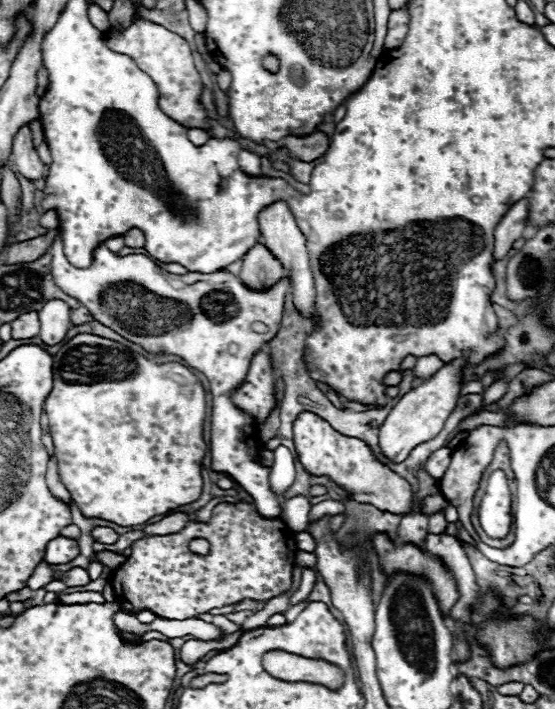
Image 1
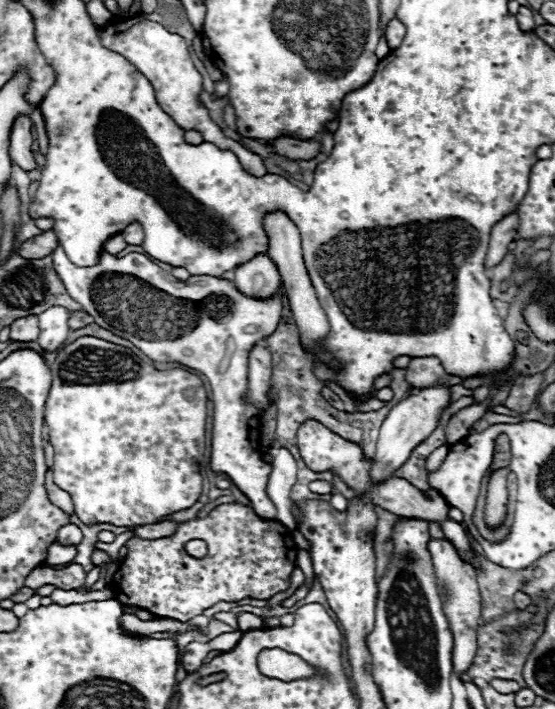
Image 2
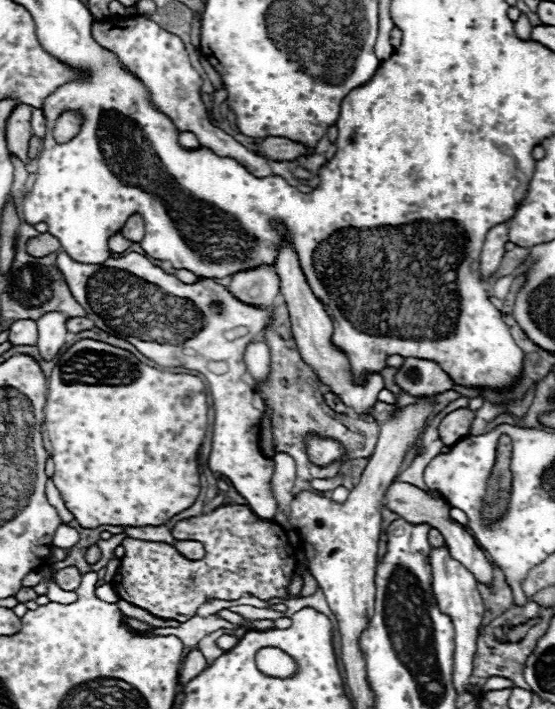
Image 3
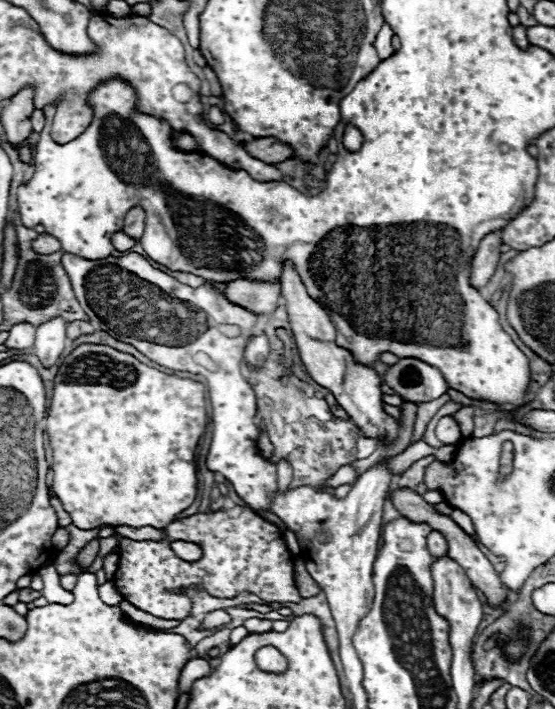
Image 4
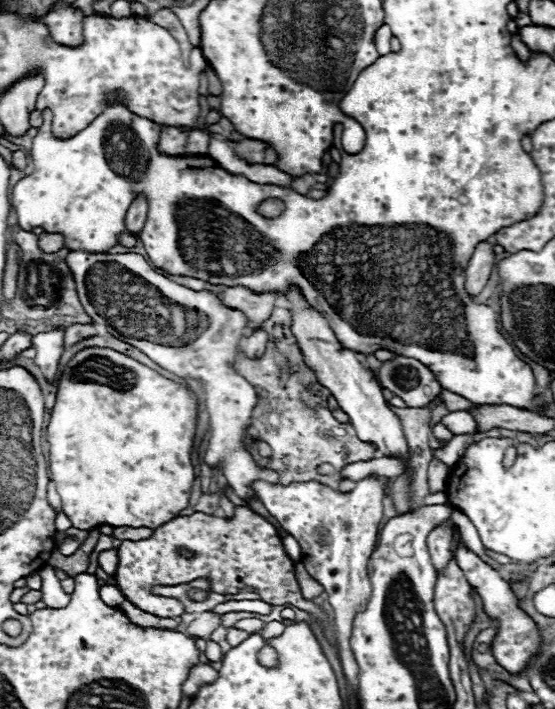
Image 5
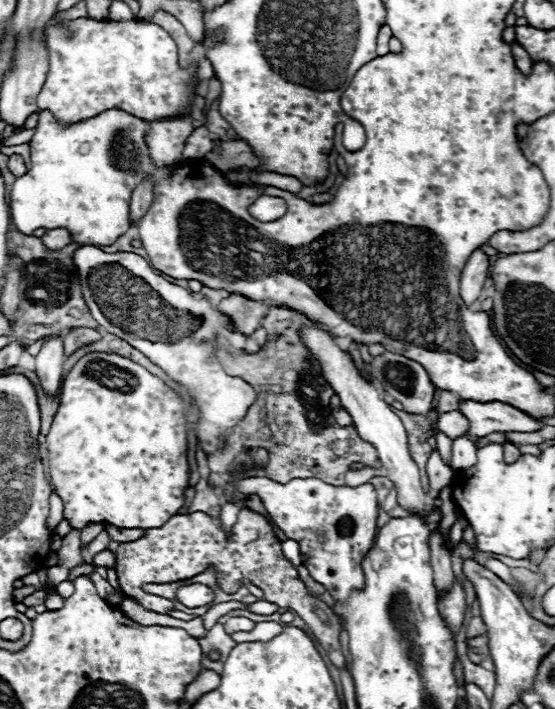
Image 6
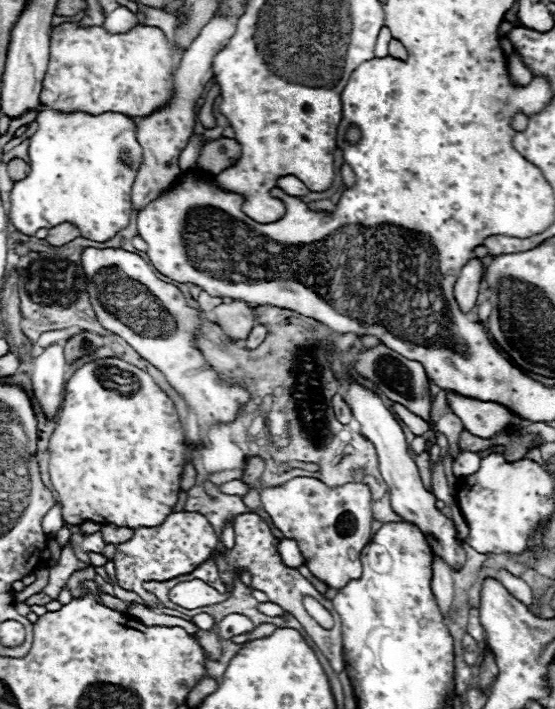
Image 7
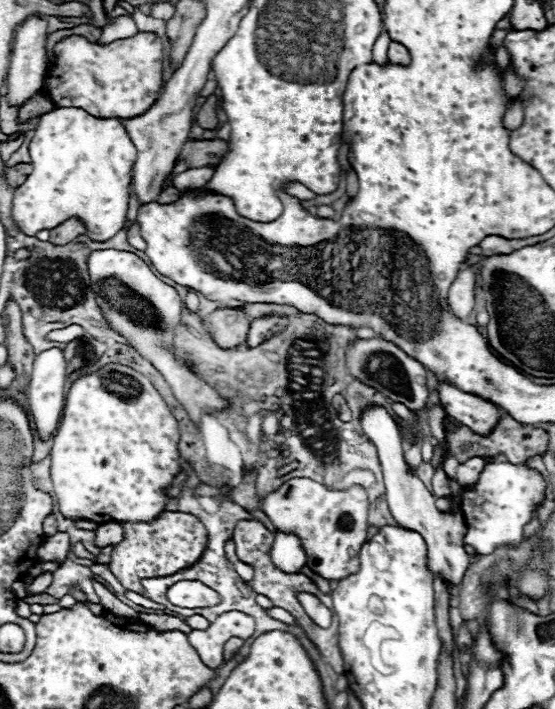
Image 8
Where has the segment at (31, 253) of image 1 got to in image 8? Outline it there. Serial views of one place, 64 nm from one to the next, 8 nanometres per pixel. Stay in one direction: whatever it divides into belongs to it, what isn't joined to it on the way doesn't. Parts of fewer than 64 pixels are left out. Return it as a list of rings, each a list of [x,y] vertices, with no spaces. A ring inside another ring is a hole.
[[[70,218],[70,220],[66,220],[60,226],[50,230],[50,242],[62,246],[62,244],[68,244],[70,240],[74,240],[76,236],[80,236],[84,232],[86,232],[84,224],[80,220],[76,220],[76,218]]]

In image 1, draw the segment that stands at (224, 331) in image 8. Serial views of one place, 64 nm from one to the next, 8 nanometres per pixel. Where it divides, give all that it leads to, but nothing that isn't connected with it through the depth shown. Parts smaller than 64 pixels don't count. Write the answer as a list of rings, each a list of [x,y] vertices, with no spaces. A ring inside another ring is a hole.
[[[258,242],[246,252],[238,276],[242,276],[248,288],[270,288],[270,284],[284,276],[284,266],[262,242]]]

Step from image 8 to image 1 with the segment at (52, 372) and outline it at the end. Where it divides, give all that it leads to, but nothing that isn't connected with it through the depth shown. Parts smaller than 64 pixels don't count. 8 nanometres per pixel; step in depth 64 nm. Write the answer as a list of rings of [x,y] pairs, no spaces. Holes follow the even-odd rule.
[[[48,300],[40,314],[40,338],[54,346],[66,338],[68,328],[72,326],[70,322],[70,306],[62,300]]]

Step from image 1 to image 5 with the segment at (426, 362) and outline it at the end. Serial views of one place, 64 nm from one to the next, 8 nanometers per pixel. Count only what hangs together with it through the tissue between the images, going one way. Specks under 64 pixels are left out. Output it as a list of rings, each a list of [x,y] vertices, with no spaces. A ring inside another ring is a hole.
[[[396,356],[390,362],[382,362],[382,368],[376,376],[380,386],[392,390],[406,402],[408,408],[422,408],[442,392],[442,386],[432,370],[406,356]]]

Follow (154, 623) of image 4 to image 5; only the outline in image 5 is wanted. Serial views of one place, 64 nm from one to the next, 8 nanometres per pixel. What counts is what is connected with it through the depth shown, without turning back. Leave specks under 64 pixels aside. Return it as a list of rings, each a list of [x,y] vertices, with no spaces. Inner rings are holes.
[[[124,600],[120,604],[122,612],[126,612],[126,616],[138,624],[138,626],[144,626],[144,628],[176,628],[180,624],[180,620],[176,618],[158,618],[158,616],[150,616],[148,612],[142,612],[140,608],[134,608],[134,604],[130,604],[128,600]]]

